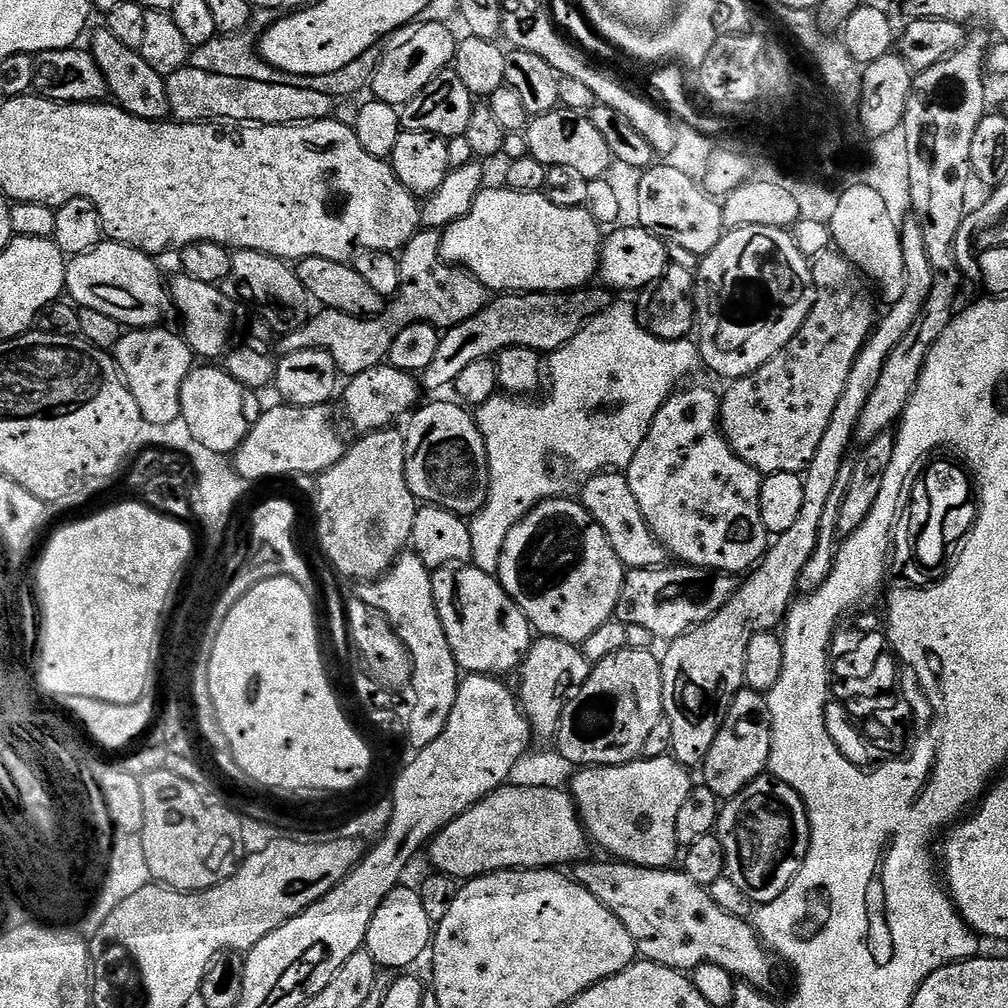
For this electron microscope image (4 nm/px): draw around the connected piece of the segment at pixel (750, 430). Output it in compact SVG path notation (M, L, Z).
M839 250L811 257L810 263L816 297L806 322L802 322L798 334L794 334L794 338L790 338L790 342L770 358L770 362L748 376L731 381L727 385L728 393L723 393L720 401L720 431L734 454L761 474L803 473L807 468L818 451L818 442L822 442L822 434L826 434L826 426L830 426L830 414L834 414L834 406L838 406L838 398L842 398L842 390L846 390L846 378L850 378L850 370L869 338L877 315L872 292L868 289L869 281Z

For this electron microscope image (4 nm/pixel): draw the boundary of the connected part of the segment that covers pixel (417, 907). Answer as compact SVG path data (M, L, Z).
M395 888L390 890L390 894L386 894L386 898L382 902L382 906L378 906L378 910L374 914L374 918L370 922L370 930L364 939L366 950L374 958L374 962L381 969L384 968L400 968L396 970L408 970L412 963L419 958L420 955L429 951L434 935L434 925L430 918L426 918L426 909L422 907L422 898L416 888Z

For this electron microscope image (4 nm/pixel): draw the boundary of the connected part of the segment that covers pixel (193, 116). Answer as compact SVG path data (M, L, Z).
M191 66L172 72L166 78L168 110L180 122L251 122L257 124L310 124L333 115L334 100L326 94L301 87L270 85L206 73Z

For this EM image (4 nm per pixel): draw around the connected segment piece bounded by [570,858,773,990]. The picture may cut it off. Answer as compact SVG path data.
M585 858L575 865L570 872L572 879L578 886L590 890L590 894L594 894L594 898L598 898L598 902L602 902L602 906L606 906L606 910L613 912L618 922L630 930L630 938L634 938L636 951L643 959L685 974L700 964L722 966L722 970L741 981L761 990L771 989L773 957L766 951L755 927L747 919L726 914L726 910L709 898L707 891L683 870L640 868L637 864L625 864L612 858L592 859Z

